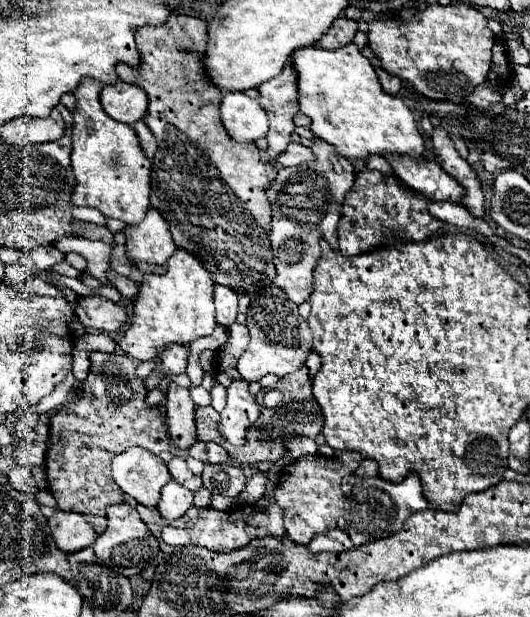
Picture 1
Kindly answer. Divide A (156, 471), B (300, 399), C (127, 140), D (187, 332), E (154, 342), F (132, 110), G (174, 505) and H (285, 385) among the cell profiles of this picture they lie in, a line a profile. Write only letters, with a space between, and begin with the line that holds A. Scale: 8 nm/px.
A
B H
C
D E
F
G

